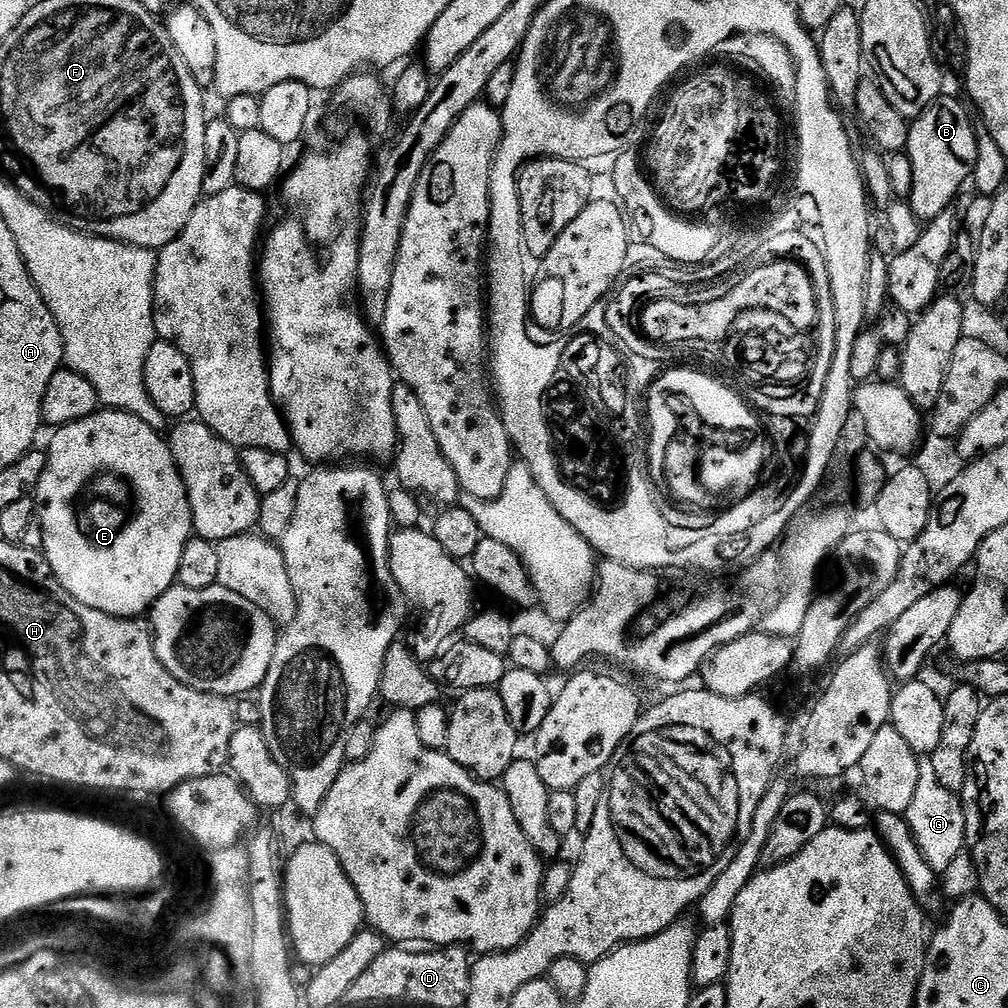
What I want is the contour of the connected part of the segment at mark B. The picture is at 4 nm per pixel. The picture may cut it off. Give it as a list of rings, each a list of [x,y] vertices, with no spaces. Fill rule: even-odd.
[[[948,94],[929,104],[911,121],[906,157],[912,163],[912,197],[910,203],[921,222],[929,222],[954,204],[960,187],[969,183],[972,167],[978,158],[977,129],[972,128],[968,112]]]

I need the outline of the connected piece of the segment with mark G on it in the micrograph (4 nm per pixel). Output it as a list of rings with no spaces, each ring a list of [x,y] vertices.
[[[931,756],[920,757],[917,793],[914,794],[904,817],[927,864],[936,873],[943,874],[958,853],[965,849],[965,814],[963,801],[938,782]]]

